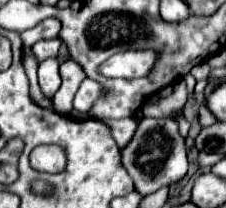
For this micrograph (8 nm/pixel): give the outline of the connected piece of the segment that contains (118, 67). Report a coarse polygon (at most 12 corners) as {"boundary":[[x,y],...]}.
{"boundary":[[151,50],[111,56],[101,68],[107,78],[145,78],[157,58]]}

